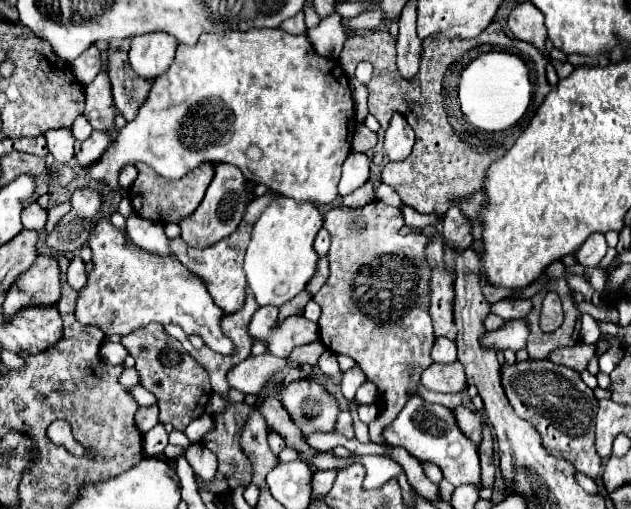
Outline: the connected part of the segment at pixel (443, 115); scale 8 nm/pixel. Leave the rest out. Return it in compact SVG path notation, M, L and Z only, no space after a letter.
M378 30L378 32L368 34L368 36L350 36L344 42L344 48L340 52L340 66L347 75L347 73L351 74L352 71L355 71L356 64L360 60L368 60L374 66L372 80L368 82L368 90L370 90L368 108L370 108L370 114L380 122L382 128L386 128L392 114L398 112L408 120L408 124L416 132L416 144L412 148L412 154L402 162L386 164L384 170L382 170L382 182L392 186L402 196L404 204L408 204L416 212L420 212L420 214L428 214L428 212L446 214L452 200L462 200L466 196L472 196L474 192L482 190L488 166L494 160L498 160L514 144L516 134L508 136L506 132L484 132L484 130L476 128L462 114L462 110L458 106L458 94L456 94L458 76L464 70L464 58L466 58L468 50L472 48L472 40L452 40L450 42L450 40L444 40L442 36L424 38L422 40L422 52L420 52L420 70L412 80L402 78L398 68L396 68L395 42L396 39L386 30Z

